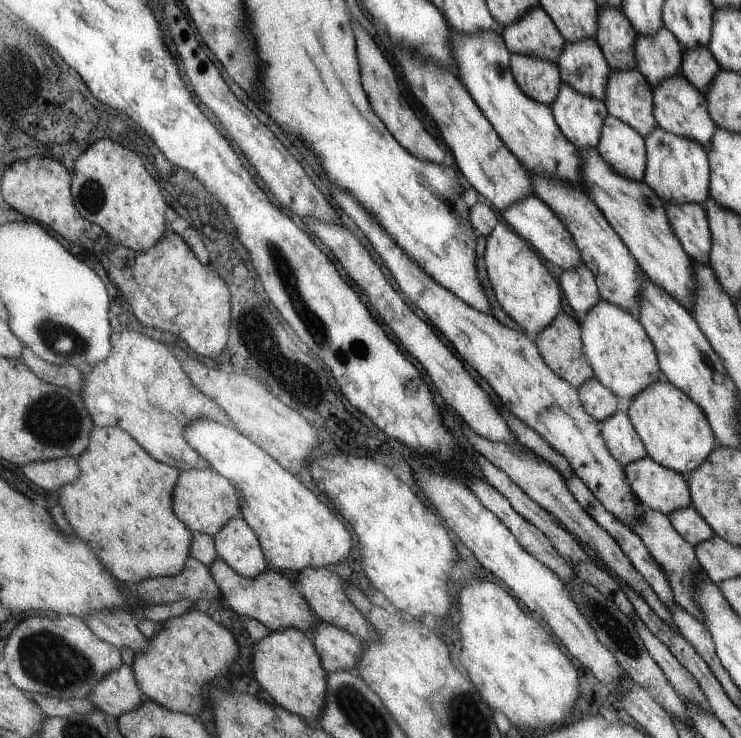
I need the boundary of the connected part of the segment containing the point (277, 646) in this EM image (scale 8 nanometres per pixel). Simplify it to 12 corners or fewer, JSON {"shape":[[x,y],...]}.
{"shape":[[294,627],[254,643],[256,680],[306,722],[325,712],[328,673]]}

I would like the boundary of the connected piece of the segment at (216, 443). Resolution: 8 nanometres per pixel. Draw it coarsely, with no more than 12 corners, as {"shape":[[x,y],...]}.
{"shape":[[210,417],[186,440],[241,500],[274,570],[343,562],[340,518]]}

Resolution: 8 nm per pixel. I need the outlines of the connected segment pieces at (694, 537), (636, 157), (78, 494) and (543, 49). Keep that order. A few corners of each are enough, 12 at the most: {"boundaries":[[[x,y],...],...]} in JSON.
{"boundaries":[[[692,504],[667,515],[694,547],[715,534]],[[606,117],[597,149],[619,175],[644,182],[644,136]],[[94,428],[57,491],[75,535],[135,587],[185,568],[180,471]],[[540,6],[504,27],[512,54],[556,64],[566,46]]]}

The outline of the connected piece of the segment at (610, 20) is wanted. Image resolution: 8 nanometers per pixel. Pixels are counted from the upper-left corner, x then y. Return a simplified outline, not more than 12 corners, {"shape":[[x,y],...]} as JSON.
{"shape":[[600,6],[594,39],[612,71],[636,68],[637,36],[620,8]]}

